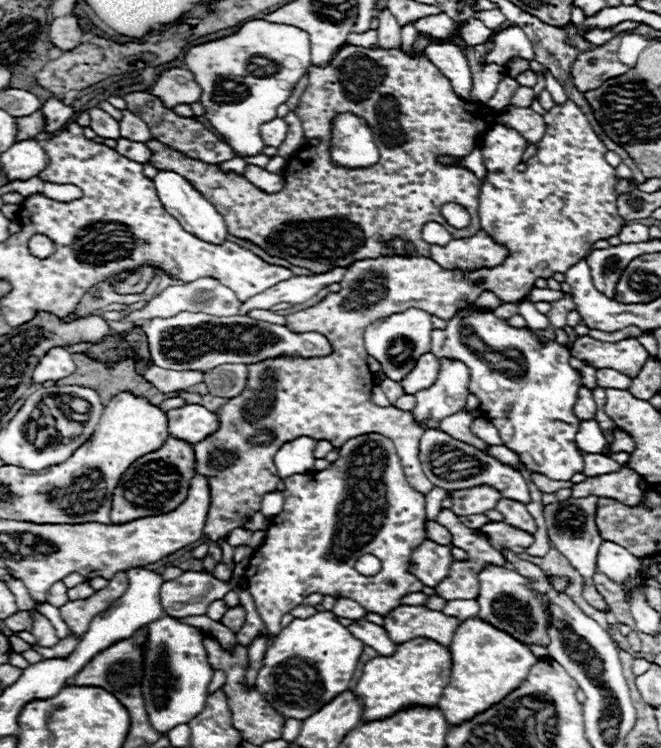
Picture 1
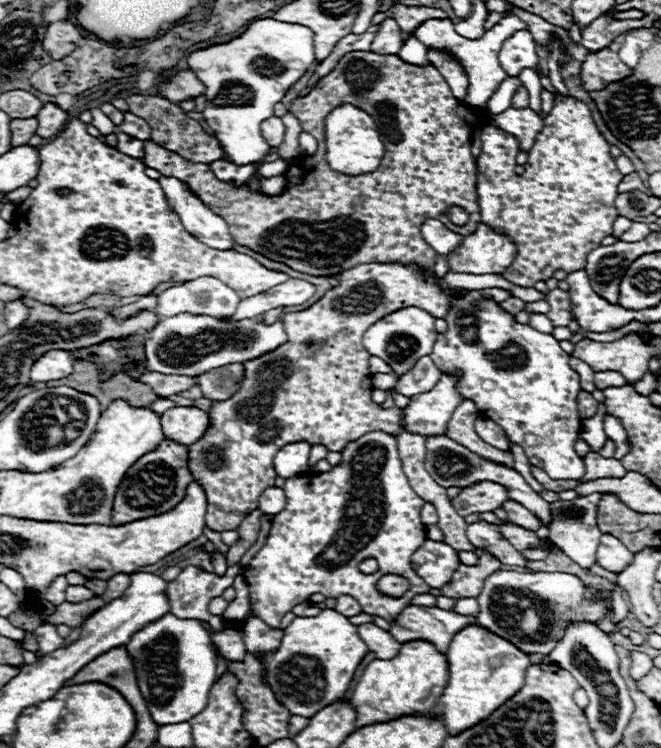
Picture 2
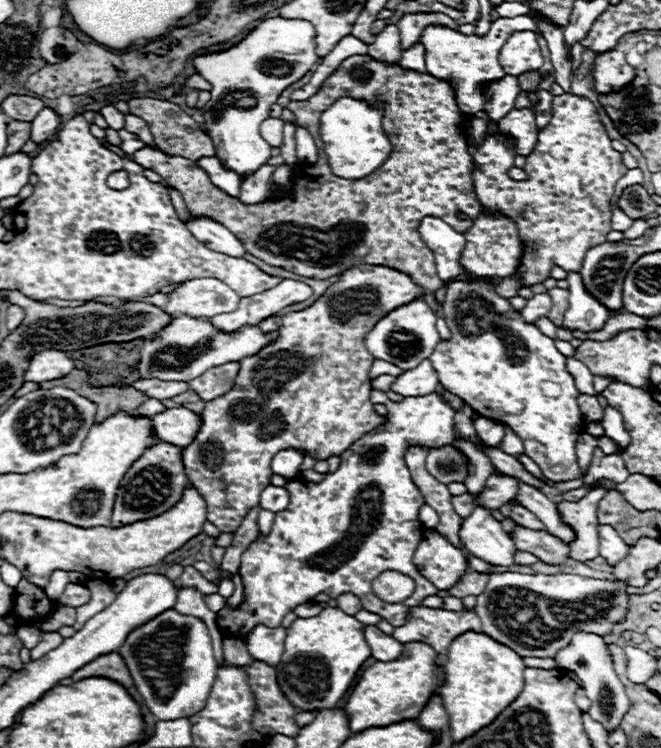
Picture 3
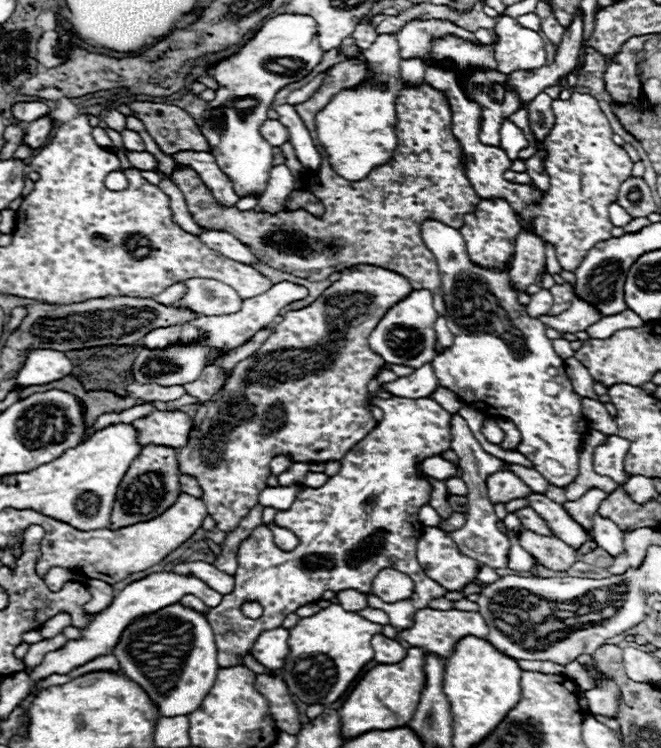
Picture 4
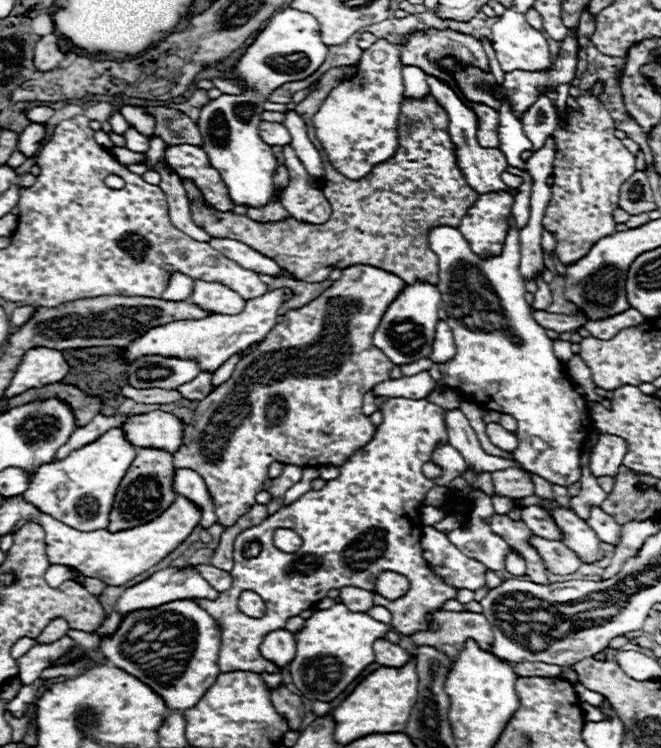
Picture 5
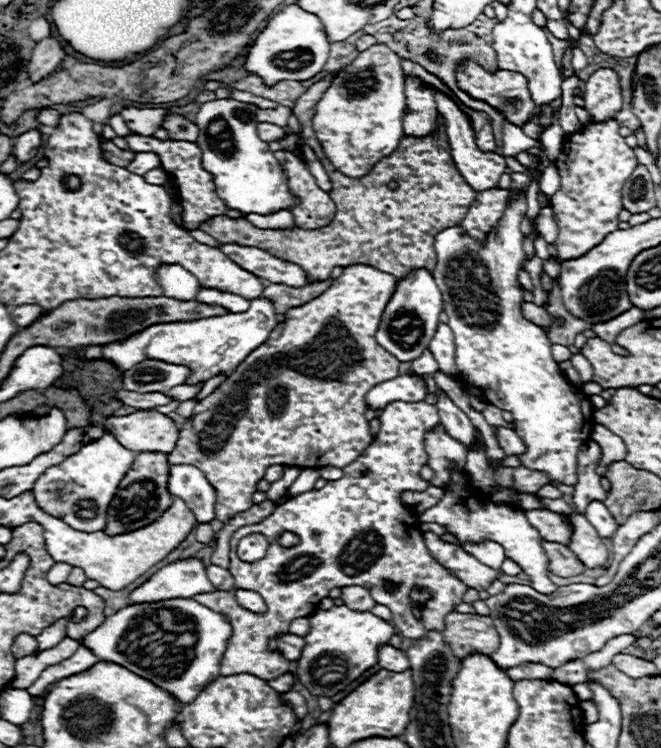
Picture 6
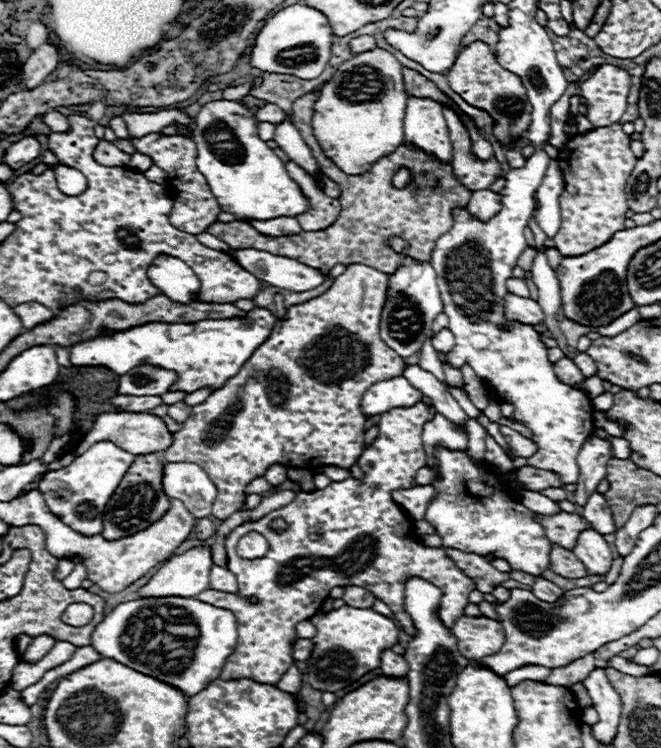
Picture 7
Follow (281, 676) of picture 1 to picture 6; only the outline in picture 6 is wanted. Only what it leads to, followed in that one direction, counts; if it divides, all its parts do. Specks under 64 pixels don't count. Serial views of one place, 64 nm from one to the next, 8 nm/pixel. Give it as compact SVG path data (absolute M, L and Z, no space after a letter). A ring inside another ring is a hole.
M332 606L330 610L314 610L310 616L310 632L304 636L302 656L296 660L296 680L302 682L312 696L334 696L356 680L364 670L378 664L378 646L388 644L396 632L390 622L372 612L356 612L348 606Z

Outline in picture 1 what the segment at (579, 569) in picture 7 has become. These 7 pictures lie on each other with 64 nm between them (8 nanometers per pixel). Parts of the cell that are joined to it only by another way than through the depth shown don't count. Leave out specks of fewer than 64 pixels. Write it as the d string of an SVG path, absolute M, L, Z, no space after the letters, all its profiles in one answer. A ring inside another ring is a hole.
M488 522L484 526L480 526L480 532L490 540L490 546L494 546L496 550L512 550L514 554L524 552L532 542L534 536L528 532L520 532L518 528L512 528L504 522Z

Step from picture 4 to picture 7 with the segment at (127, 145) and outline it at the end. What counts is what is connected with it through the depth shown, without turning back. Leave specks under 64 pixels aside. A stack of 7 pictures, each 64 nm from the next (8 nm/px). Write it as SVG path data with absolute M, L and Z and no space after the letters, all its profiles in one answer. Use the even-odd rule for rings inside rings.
M148 134L144 138L134 138L130 142L136 148L136 152L148 154L156 166L166 170L166 174L170 178L170 188L174 194L174 210L170 212L172 224L176 224L176 228L180 228L184 232L192 232L192 234L204 232L208 228L208 224L212 224L222 210L220 210L216 196L212 194L206 178L196 168L198 150L196 150L194 140L186 138L186 136L178 136L178 134L176 136Z

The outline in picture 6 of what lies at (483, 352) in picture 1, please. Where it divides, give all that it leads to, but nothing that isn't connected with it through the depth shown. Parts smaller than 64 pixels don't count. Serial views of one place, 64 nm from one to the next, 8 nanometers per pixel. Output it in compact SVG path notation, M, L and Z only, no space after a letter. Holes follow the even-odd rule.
M526 198L512 200L486 246L466 236L460 226L438 232L434 238L438 256L434 278L446 302L442 308L450 318L448 326L454 332L458 378L466 378L468 384L478 388L484 402L512 412L516 434L526 444L526 452L518 454L524 468L544 472L552 482L574 486L578 482L574 460L580 446L590 438L594 410L588 396L560 374L546 330L522 316L524 298L518 272L524 260L524 236L520 232L524 214ZM476 336L484 338L486 344L476 344ZM576 438L582 440L578 446Z

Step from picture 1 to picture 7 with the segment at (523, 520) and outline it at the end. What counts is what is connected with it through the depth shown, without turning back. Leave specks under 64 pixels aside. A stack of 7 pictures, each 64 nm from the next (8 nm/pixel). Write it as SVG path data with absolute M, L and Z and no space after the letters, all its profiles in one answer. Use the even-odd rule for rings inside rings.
M566 512L552 516L534 514L534 520L544 528L544 534L552 544L560 544L564 548L574 548L578 534L590 526L582 516L566 514Z

